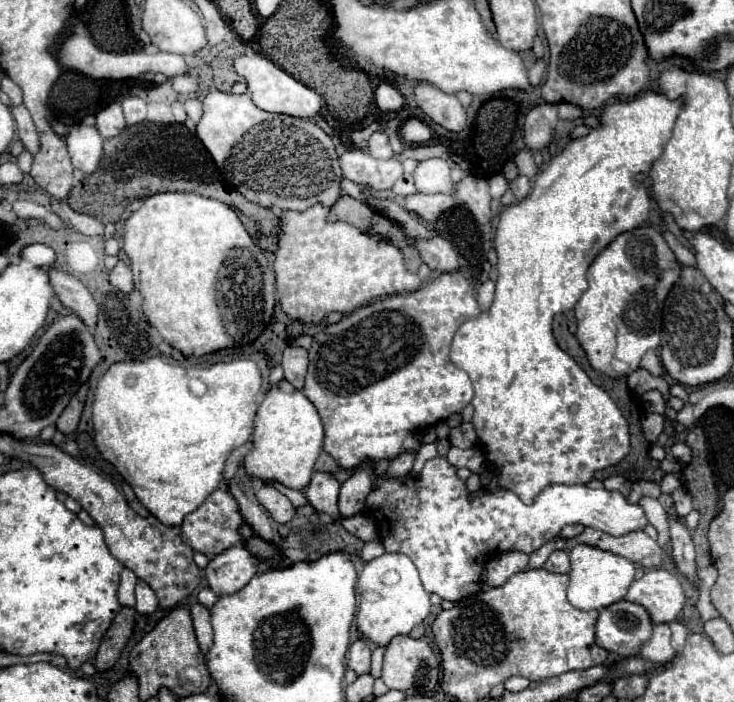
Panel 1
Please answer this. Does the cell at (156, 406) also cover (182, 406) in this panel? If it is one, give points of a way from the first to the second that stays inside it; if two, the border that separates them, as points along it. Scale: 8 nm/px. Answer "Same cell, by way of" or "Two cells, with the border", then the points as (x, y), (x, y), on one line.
Same cell, by way of (169, 405)

